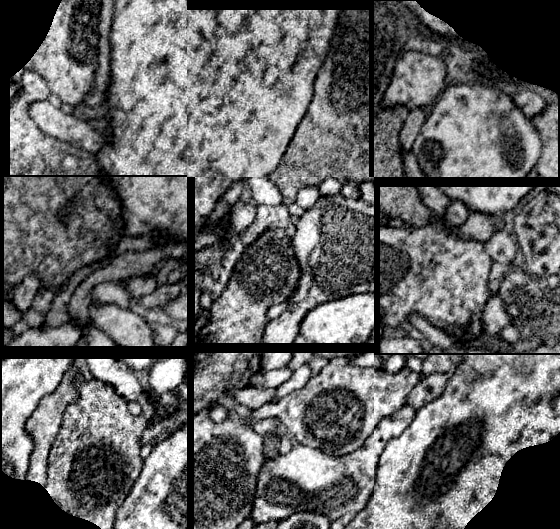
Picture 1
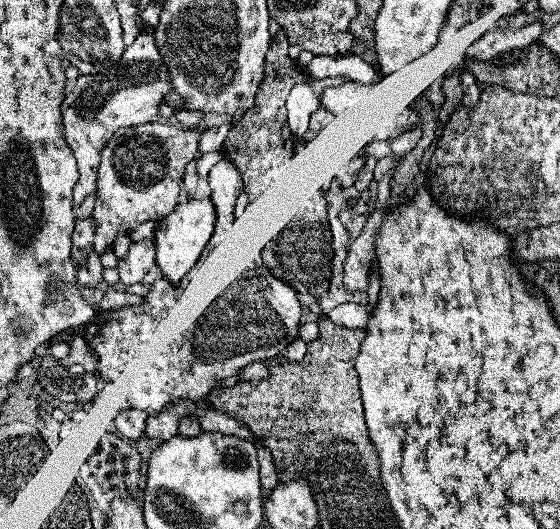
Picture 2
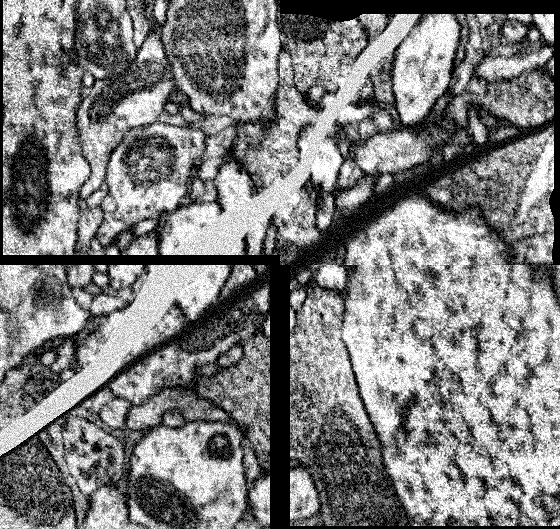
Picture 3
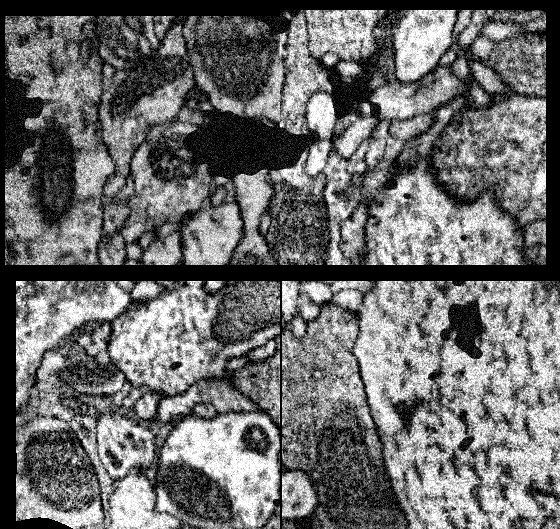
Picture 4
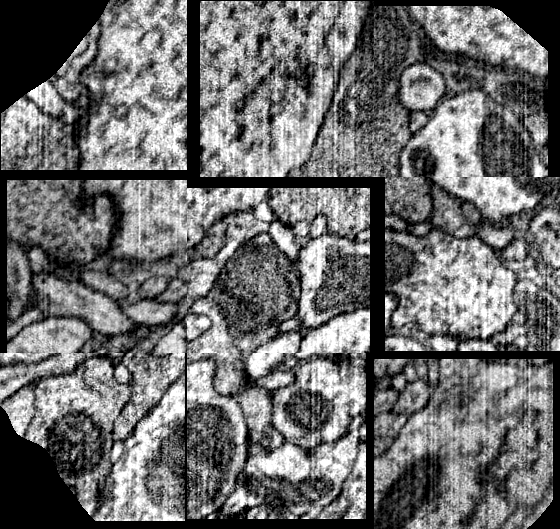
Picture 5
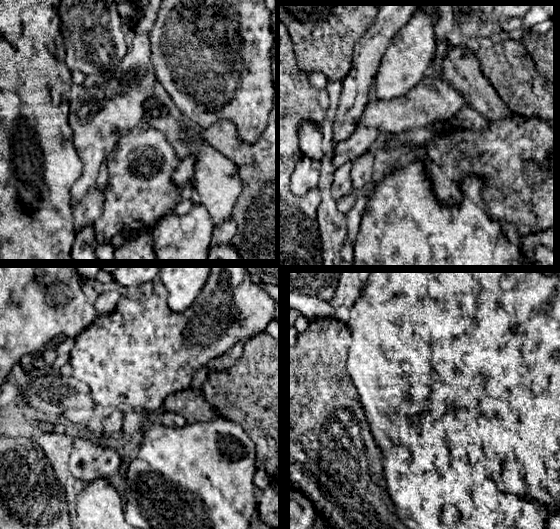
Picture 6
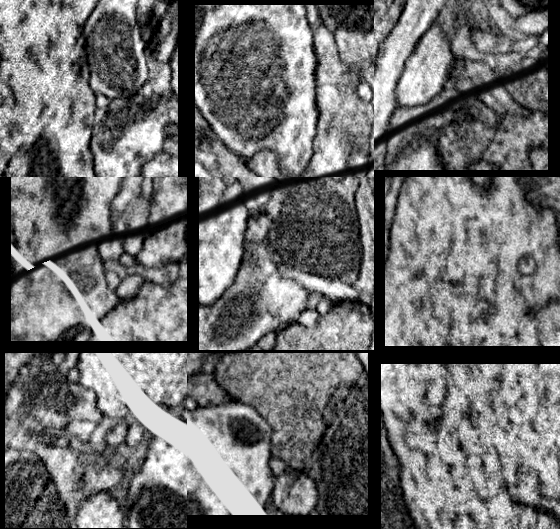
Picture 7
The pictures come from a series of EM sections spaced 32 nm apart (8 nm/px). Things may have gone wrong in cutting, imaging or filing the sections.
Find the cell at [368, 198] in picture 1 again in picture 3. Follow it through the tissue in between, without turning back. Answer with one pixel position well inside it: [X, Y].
[232, 356]

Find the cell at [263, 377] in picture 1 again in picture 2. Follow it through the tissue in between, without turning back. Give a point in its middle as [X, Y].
[207, 163]

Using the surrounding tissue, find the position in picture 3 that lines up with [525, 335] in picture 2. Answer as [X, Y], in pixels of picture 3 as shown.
[521, 314]

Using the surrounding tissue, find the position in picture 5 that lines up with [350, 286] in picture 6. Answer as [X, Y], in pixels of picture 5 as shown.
[240, 226]

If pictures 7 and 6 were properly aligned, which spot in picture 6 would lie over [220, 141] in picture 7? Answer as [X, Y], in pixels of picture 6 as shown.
[178, 112]

